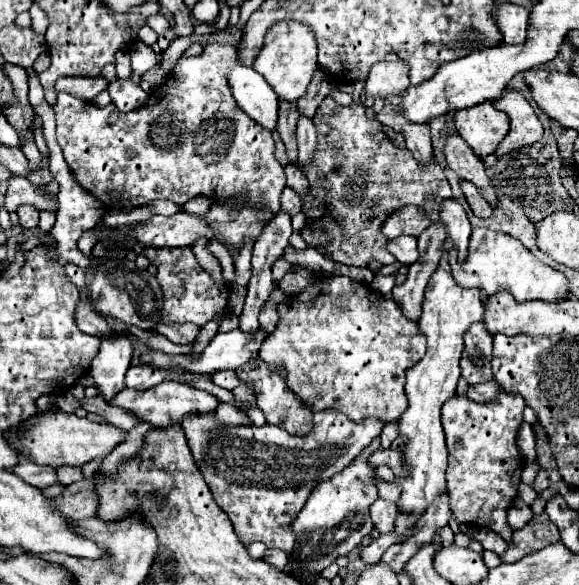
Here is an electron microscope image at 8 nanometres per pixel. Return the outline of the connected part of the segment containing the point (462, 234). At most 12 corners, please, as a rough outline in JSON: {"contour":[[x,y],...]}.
{"contour":[[456,199],[440,203],[440,221],[448,227],[446,245],[458,257],[468,255],[470,221]]}

